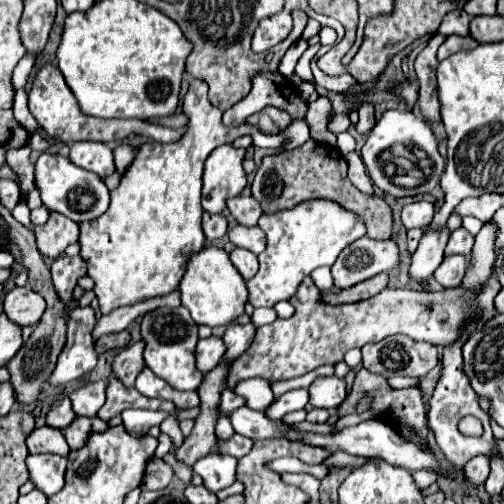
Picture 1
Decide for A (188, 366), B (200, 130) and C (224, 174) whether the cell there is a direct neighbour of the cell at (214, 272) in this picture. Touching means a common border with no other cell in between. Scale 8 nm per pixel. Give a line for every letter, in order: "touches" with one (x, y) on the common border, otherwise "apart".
A: touches (190, 314)
B: touches (187, 264)
C: apart

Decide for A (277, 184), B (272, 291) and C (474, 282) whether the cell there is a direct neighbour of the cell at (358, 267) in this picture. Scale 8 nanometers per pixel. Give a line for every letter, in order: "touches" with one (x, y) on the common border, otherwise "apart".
A: touches (377, 239)
B: touches (345, 247)
C: apart

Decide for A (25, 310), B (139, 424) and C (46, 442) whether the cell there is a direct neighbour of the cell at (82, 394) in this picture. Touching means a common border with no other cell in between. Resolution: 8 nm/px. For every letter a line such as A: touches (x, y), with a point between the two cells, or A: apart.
A: apart
B: apart
C: apart

